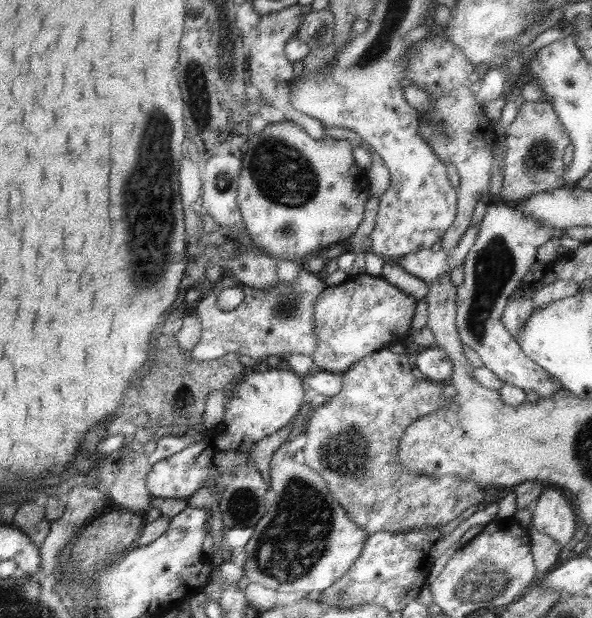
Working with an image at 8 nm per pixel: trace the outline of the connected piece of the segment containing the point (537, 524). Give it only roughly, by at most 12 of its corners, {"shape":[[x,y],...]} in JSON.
{"shape":[[545,488],[527,528],[562,547],[575,532],[575,512],[563,492]]}

